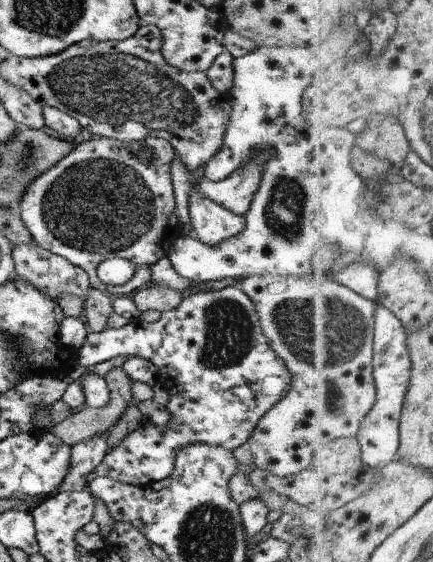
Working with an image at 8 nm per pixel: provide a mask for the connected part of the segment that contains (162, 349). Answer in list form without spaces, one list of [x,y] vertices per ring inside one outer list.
[[[236,285],[233,287],[225,287],[213,292],[199,291],[191,296],[186,296],[186,298],[182,298],[177,307],[174,307],[169,311],[164,311],[161,313],[158,320],[153,323],[142,325],[141,323],[131,321],[127,322],[119,329],[107,328],[99,333],[88,332],[84,338],[83,345],[79,348],[78,364],[81,367],[94,366],[99,362],[104,362],[104,360],[110,360],[110,358],[114,358],[114,356],[122,355],[127,357],[142,357],[155,366],[159,377],[159,383],[167,390],[168,400],[164,408],[170,415],[169,424],[166,424],[166,426],[162,424],[153,425],[146,419],[140,420],[138,428],[128,432],[126,436],[116,444],[116,446],[109,448],[108,452],[106,451],[105,455],[102,457],[102,460],[94,467],[93,472],[97,477],[108,477],[110,480],[127,485],[146,486],[148,483],[166,478],[170,472],[172,472],[172,462],[175,459],[178,449],[183,446],[194,443],[207,444],[221,446],[230,452],[234,450],[234,448],[238,448],[240,444],[246,442],[246,439],[249,437],[252,429],[256,426],[257,420],[260,416],[262,416],[275,402],[278,402],[278,399],[282,398],[283,394],[286,394],[286,390],[288,390],[288,380],[290,380],[290,378],[288,378],[288,372],[286,372],[286,368],[284,368],[284,364],[280,362],[280,358],[278,358],[270,348],[266,348],[266,338],[264,338],[262,332],[260,332],[260,323],[252,302],[250,302],[250,299],[238,289]]]

